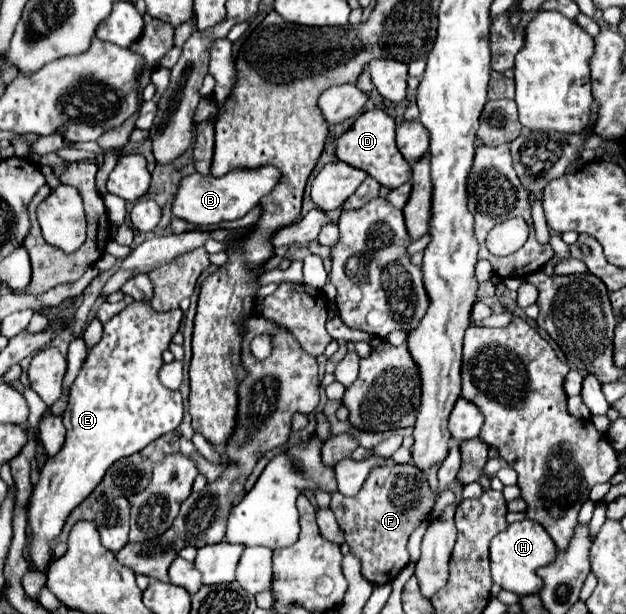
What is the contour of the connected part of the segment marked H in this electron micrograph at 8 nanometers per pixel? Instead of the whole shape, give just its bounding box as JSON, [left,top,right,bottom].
[491,520,557,596]

